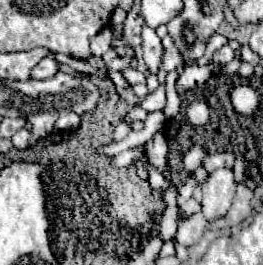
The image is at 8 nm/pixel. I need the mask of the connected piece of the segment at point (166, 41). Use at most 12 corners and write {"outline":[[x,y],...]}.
{"outline":[[171,36],[163,38],[165,58],[157,74],[165,84],[167,72],[175,70],[183,56],[175,50]]}

